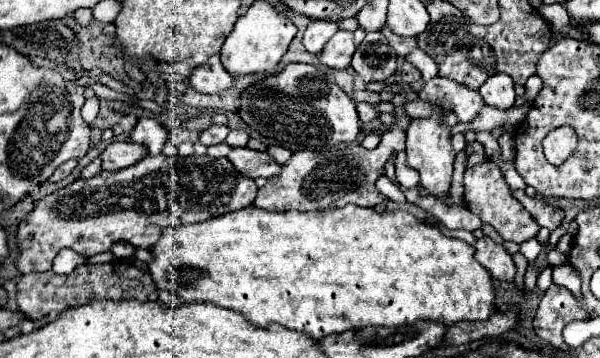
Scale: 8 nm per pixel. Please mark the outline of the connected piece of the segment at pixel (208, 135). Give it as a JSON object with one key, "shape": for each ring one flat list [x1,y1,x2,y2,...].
{"shape":[[211,125,209,129,205,129,205,131,201,133,199,141,201,141,205,147,217,145,217,143,223,143,223,141,225,141,225,137,227,137,229,131,231,131,231,129,229,129,227,125]]}

